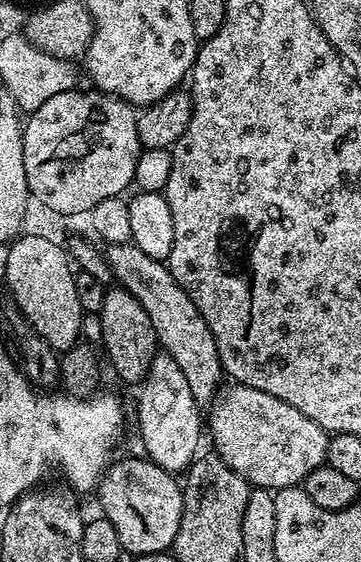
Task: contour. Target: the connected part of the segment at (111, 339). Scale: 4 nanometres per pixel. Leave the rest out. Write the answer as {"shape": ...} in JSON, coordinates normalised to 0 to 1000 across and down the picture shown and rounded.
{"shape":[[[316,507],[291,518],[274,564],[280,569],[277,614],[285,617],[296,644],[302,635],[316,662],[341,678],[371,680],[371,683],[399,680],[418,655],[418,641],[440,628],[440,617],[429,584],[418,584],[418,568],[407,562],[407,555],[396,555],[396,541],[385,541],[385,534],[374,534],[374,527],[363,527],[363,520],[343,511]]]}

